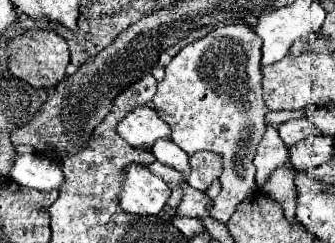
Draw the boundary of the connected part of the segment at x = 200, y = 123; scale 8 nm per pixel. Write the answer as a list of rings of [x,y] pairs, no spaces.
[[[245,23],[221,25],[209,31],[207,37],[189,43],[183,47],[173,61],[165,67],[165,79],[157,85],[157,93],[153,97],[155,111],[159,117],[171,127],[171,141],[181,147],[185,153],[193,155],[197,151],[215,151],[223,157],[223,173],[221,193],[213,199],[211,217],[227,223],[235,213],[235,207],[257,189],[255,183],[255,165],[253,155],[265,131],[265,113],[267,105],[261,91],[261,39],[255,31]]]

